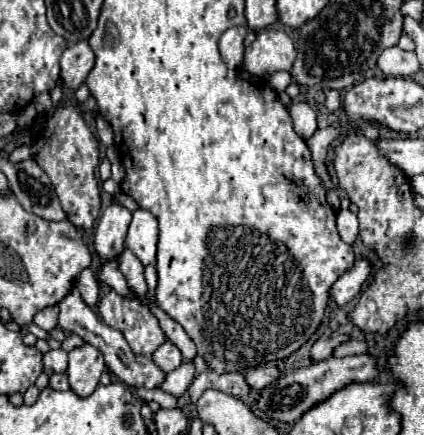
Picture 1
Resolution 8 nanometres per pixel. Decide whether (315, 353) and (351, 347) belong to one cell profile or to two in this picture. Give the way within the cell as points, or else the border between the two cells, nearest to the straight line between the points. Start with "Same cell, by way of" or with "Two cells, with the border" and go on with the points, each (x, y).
Two cells, with the border (331, 357), (331, 353), (334, 351), (334, 348), (338, 346), (338, 344), (342, 344), (342, 342), (347, 342), (350, 339)

